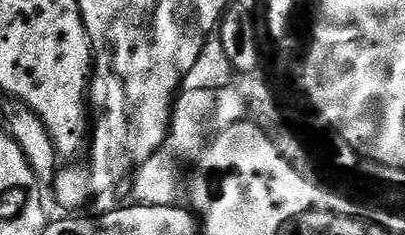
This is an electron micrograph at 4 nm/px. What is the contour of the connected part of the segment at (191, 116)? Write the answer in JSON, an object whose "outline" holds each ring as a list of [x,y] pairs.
{"outline":[[[232,85],[214,91],[181,92],[172,102],[172,122],[162,147],[158,147],[158,151],[154,151],[154,155],[150,155],[150,159],[146,159],[146,163],[142,163],[131,178],[131,200],[137,205],[150,207],[177,204],[181,200],[182,182],[186,177],[184,164],[187,161],[195,162],[208,148],[208,142],[216,136],[218,130],[237,125],[247,117],[246,99],[242,99],[239,88]]]}

